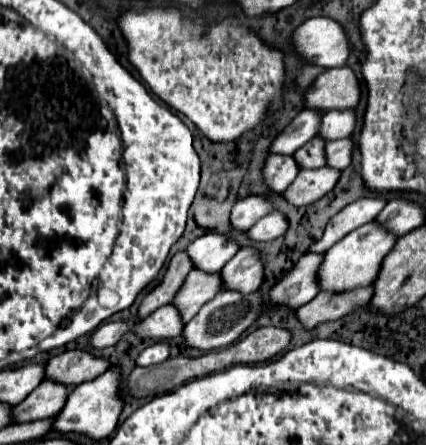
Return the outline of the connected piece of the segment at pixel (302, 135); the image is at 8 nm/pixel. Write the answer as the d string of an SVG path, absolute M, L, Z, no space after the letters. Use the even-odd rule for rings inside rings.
M302 110L270 144L270 154L294 154L300 146L316 136L320 126L322 112L320 110Z

